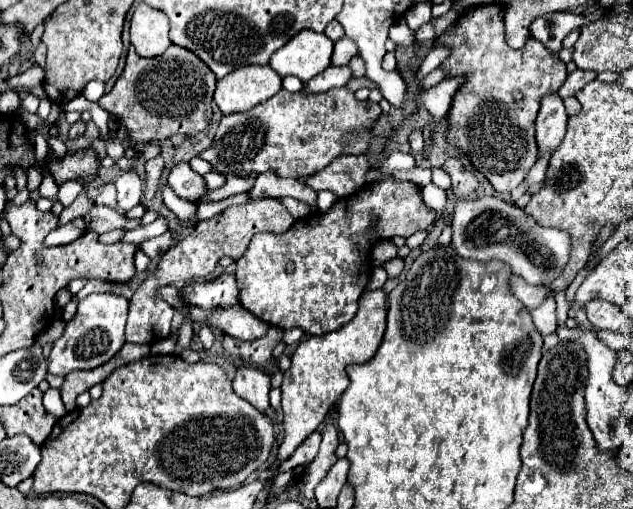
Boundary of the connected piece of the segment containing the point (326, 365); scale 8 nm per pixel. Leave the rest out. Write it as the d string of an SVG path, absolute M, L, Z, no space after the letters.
M383 289L377 291L363 291L359 297L359 311L341 329L333 333L325 333L321 337L307 337L299 343L299 347L293 353L291 367L283 373L283 427L285 437L279 447L275 465L281 465L285 459L293 455L293 451L305 441L309 433L319 429L319 425L325 421L329 409L337 403L337 399L343 395L343 391L349 385L349 377L345 373L345 367L349 363L365 363L369 361L375 351L379 349L383 335L385 335L385 315L387 315L387 303Z

